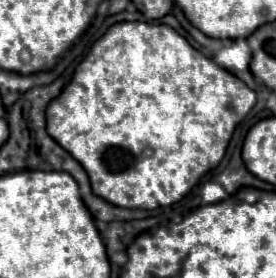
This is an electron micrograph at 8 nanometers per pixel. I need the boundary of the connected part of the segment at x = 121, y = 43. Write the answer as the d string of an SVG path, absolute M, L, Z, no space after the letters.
M133 21L133 23L117 23L113 25L95 45L91 51L97 51L97 47L101 49L111 49L117 47L121 51L121 55L109 63L81 63L75 69L75 75L71 79L71 83L61 91L61 95L57 99L53 99L49 103L47 109L47 133L65 149L71 153L73 159L77 159L83 169L87 171L89 179L91 179L91 187L93 193L103 197L105 201L117 205L117 207L129 207L129 209L155 209L155 207L167 207L177 203L179 199L183 199L187 195L187 191L191 187L195 187L199 183L199 179L213 167L219 165L219 161L225 155L225 149L229 145L229 139L237 127L239 121L243 121L243 117L253 109L255 105L255 91L249 89L241 79L237 79L235 75L231 75L229 71L221 69L213 59L205 57L203 53L193 49L189 45L189 41L185 37L181 37L177 31L173 31L166 24L157 22L141 22Z

